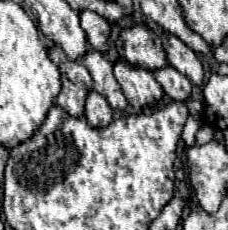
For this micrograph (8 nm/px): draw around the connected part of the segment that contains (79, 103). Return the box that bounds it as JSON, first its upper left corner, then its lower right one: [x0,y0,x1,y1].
[51,46,93,116]

